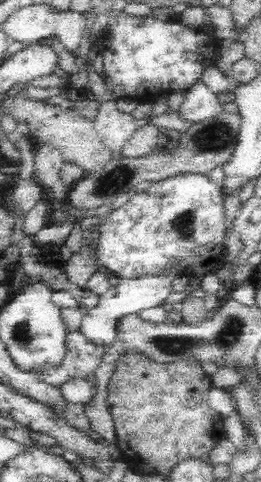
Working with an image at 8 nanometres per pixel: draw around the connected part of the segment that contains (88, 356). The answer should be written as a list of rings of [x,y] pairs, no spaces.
[[[78,330],[67,333],[65,338],[67,356],[64,357],[64,361],[58,369],[50,369],[50,371],[39,377],[42,381],[58,387],[73,377],[80,378],[84,374],[94,372],[99,361],[104,357],[104,353],[101,353],[95,345],[90,345],[85,341]]]

